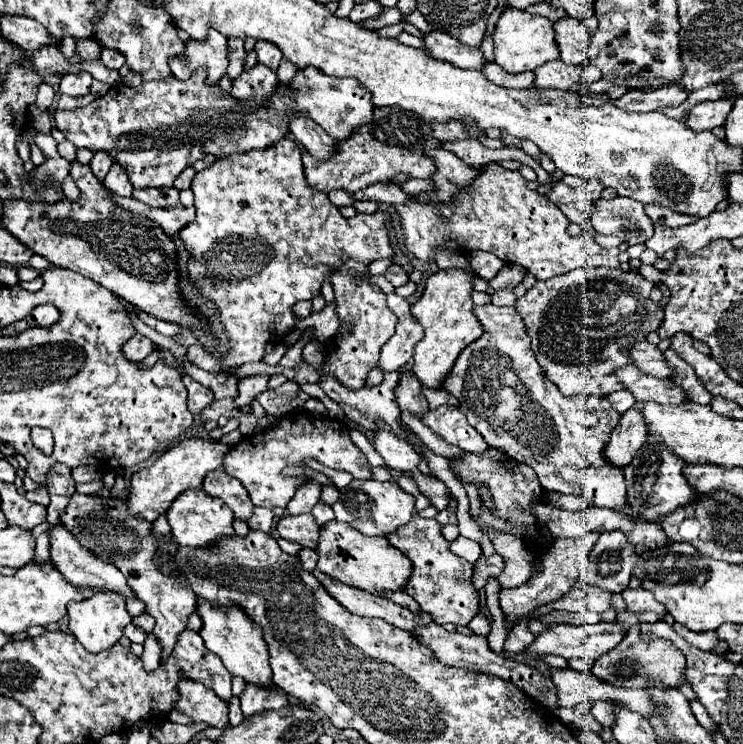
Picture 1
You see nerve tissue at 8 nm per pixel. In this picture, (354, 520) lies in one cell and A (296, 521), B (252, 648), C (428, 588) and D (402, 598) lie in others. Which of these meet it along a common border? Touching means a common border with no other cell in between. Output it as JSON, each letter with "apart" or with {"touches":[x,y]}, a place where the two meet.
{"A":"apart","B":"apart","C":{"touches":[401,525]},"D":"apart"}

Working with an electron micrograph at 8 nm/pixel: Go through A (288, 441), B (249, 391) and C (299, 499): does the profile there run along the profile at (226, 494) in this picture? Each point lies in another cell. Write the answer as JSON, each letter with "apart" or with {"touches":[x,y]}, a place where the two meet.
{"A":{"touches":[241,484]},"B":"apart","C":"apart"}

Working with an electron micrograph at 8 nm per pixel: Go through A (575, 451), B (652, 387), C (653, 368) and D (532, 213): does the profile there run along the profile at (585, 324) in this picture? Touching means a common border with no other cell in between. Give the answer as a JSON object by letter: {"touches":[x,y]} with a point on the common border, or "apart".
{"A":{"touches":[544,369]},"B":{"touches":[616,376]},"C":{"touches":[630,348]},"D":{"touches":[578,268]}}

